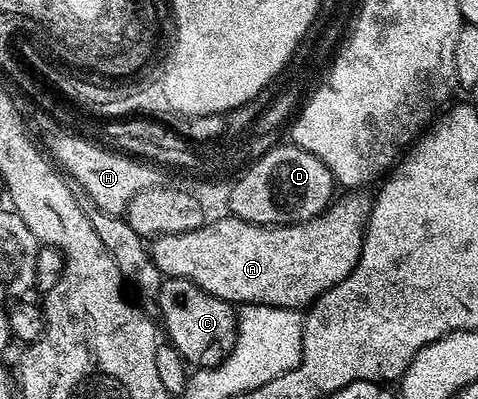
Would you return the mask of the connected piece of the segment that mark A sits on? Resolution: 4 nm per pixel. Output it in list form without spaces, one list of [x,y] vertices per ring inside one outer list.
[[[364,191],[337,196],[324,212],[295,224],[255,225],[233,215],[194,231],[162,235],[150,245],[152,262],[165,278],[181,277],[236,307],[268,305],[273,311],[300,309],[342,283],[360,258],[373,198]]]

